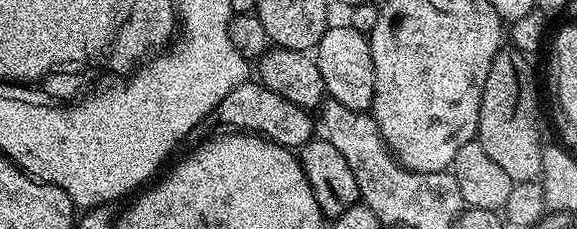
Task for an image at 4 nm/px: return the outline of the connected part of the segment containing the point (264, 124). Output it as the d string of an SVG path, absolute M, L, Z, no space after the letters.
M243 82L219 102L216 112L209 115L208 123L226 124L226 129L236 130L241 134L263 136L265 139L281 144L290 150L299 150L315 136L315 120L306 109L295 106L295 102L287 102L279 94L267 90L260 82Z

